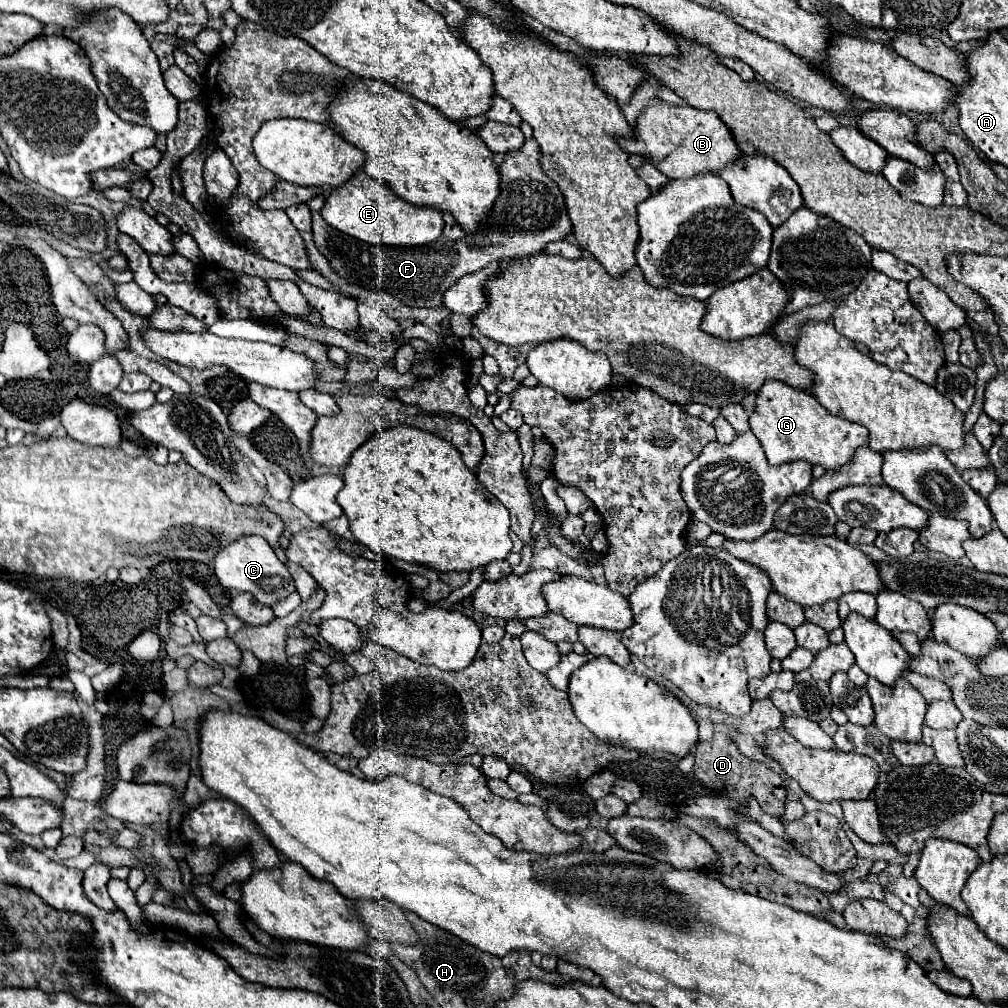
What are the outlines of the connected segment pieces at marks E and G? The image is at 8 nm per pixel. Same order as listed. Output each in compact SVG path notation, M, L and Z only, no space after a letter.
M355 172L343 186L335 188L321 208L323 220L331 226L369 244L387 246L423 246L437 240L443 232L443 212L429 206L413 206L391 192L391 188L369 176L367 172Z
M767 380L759 388L749 426L761 442L769 464L775 466L803 458L811 464L821 464L825 470L837 470L851 460L855 448L869 442L865 426L829 414L813 394L803 388L791 388L779 380Z

